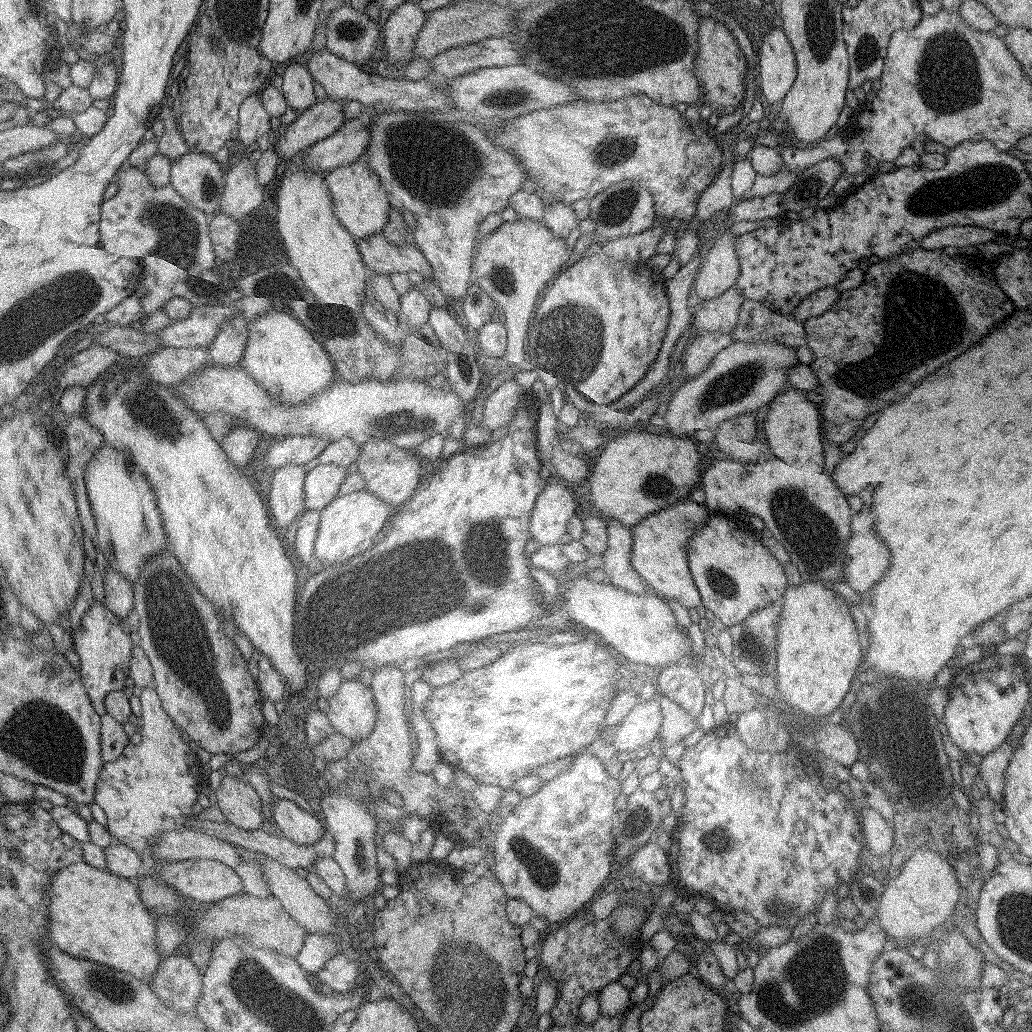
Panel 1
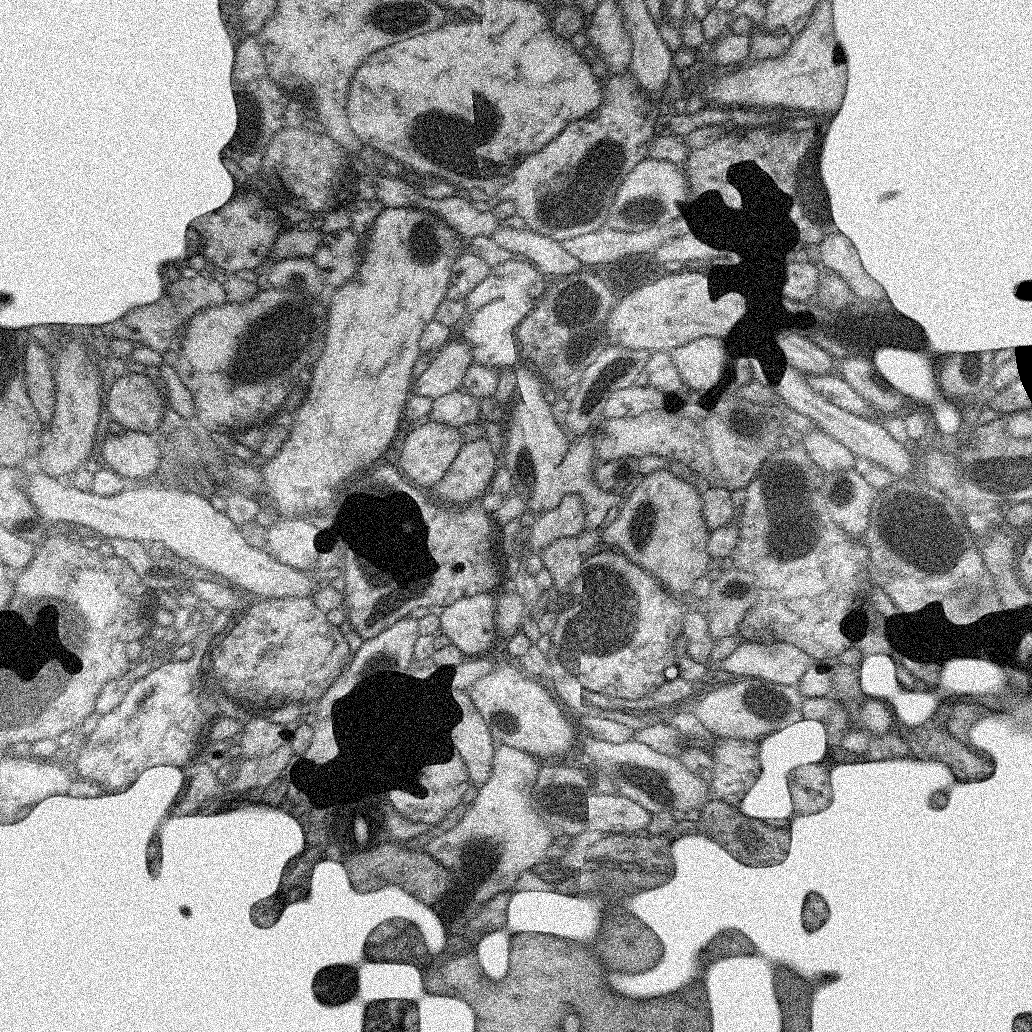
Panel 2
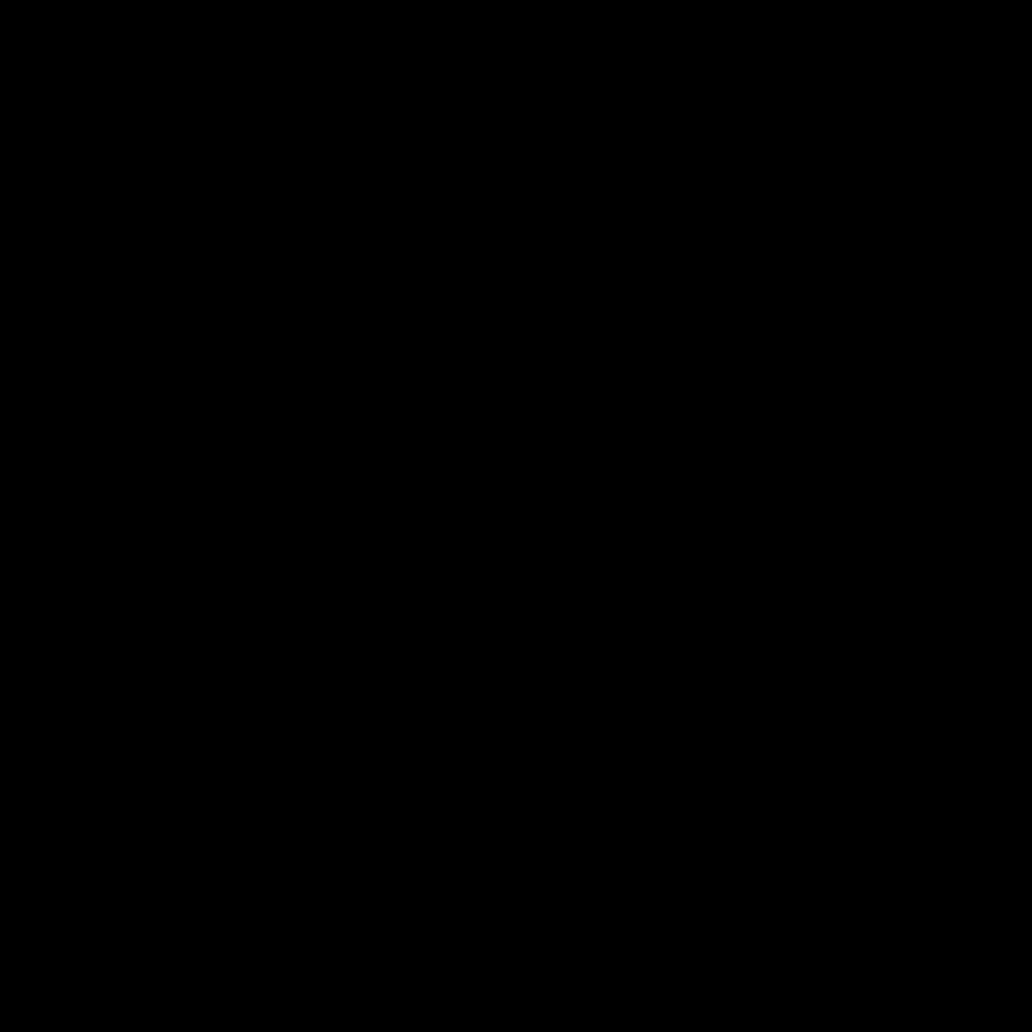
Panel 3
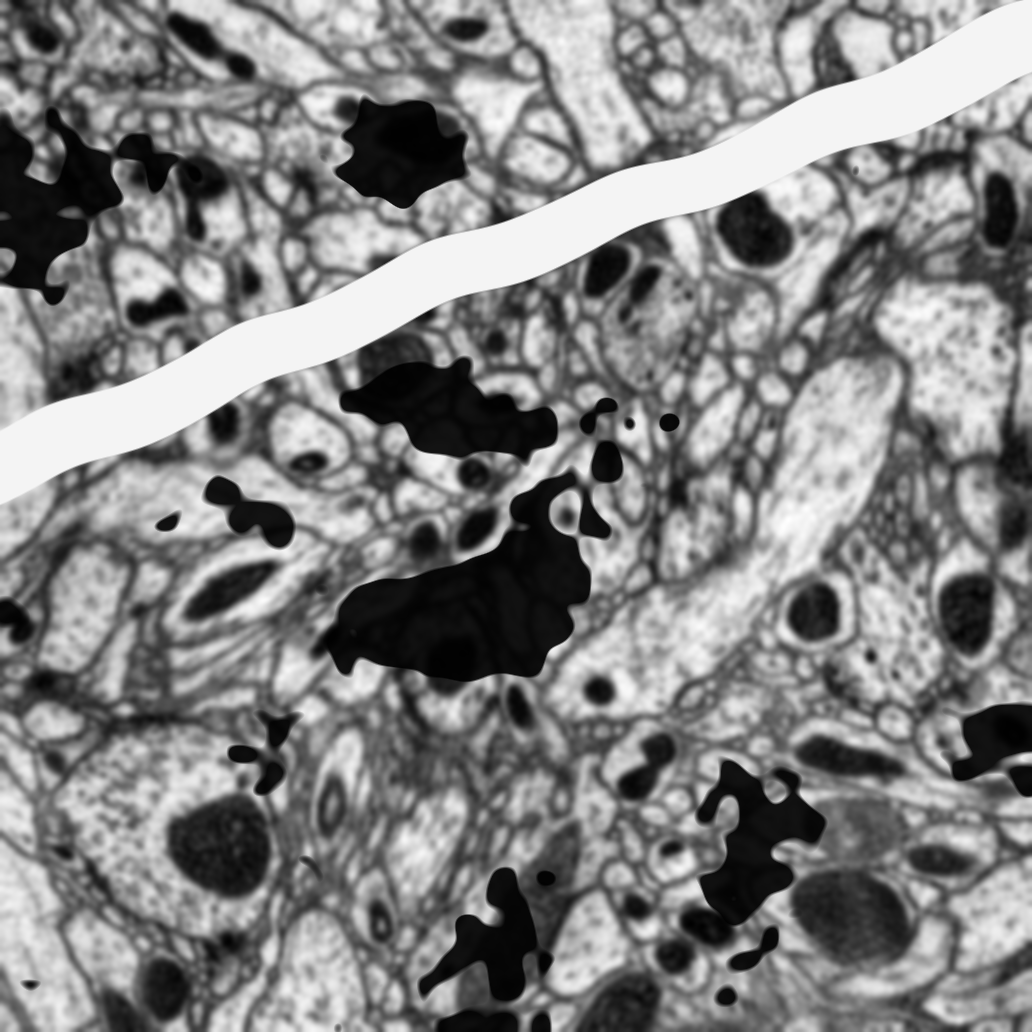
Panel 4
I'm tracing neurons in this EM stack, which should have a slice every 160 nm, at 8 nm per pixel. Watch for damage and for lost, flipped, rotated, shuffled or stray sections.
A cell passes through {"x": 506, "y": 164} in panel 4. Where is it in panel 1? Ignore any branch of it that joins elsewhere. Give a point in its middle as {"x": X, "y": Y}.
{"x": 358, "y": 194}

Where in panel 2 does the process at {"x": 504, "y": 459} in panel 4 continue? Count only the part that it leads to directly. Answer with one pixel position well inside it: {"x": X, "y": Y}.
{"x": 575, "y": 471}

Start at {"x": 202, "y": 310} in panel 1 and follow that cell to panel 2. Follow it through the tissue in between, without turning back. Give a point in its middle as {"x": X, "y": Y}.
{"x": 546, "y": 255}

